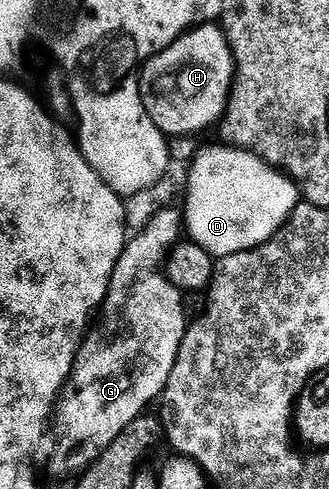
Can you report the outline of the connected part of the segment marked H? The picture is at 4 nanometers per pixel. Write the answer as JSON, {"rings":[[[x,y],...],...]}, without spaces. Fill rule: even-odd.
{"rings":[[[200,24],[180,36],[169,48],[152,56],[143,84],[149,116],[153,124],[172,139],[187,135],[199,136],[202,130],[220,125],[221,119],[227,112],[227,101],[231,99],[231,84],[234,80],[235,57],[231,55],[231,46],[227,43],[227,35],[224,34],[222,25]]]}

